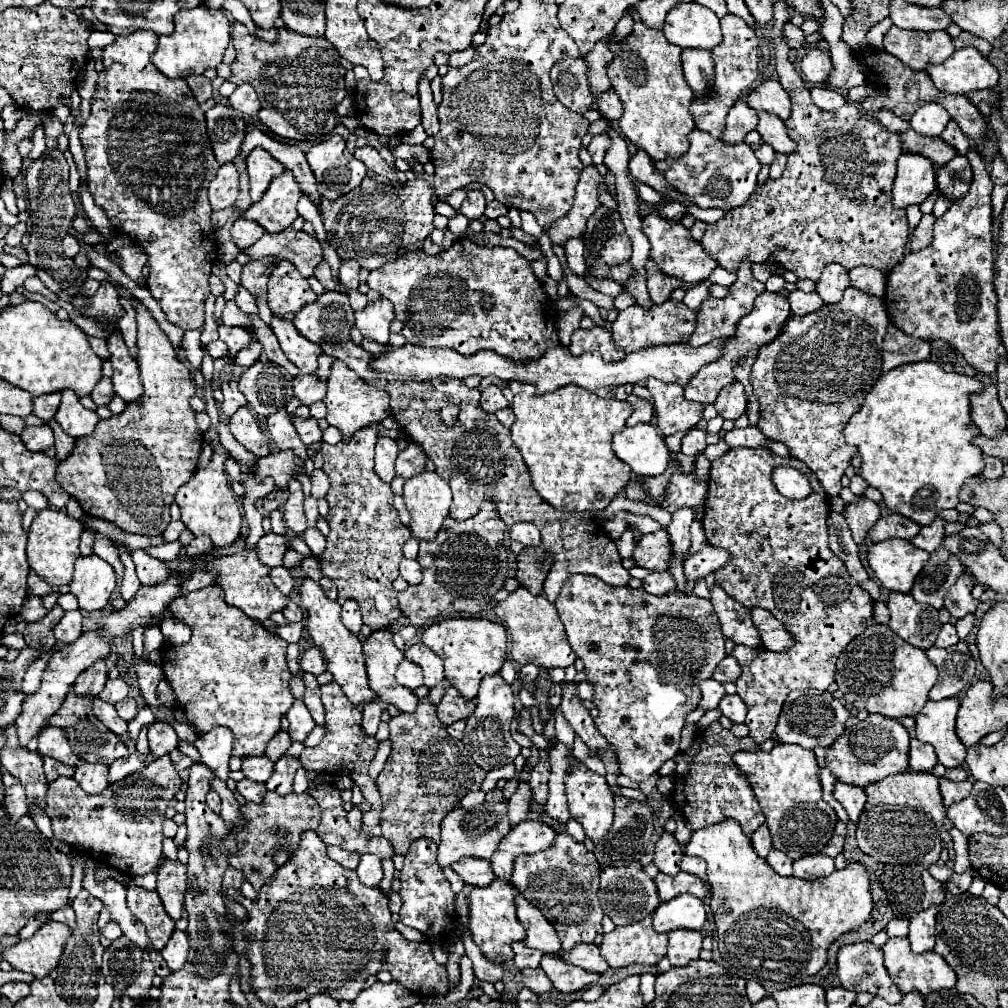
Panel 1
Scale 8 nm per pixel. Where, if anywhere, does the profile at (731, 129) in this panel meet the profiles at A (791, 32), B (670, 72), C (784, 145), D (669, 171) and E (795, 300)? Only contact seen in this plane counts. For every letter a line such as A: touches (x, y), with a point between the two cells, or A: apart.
A: apart
B: apart
C: touches (756, 120)
D: touches (729, 144)
E: apart

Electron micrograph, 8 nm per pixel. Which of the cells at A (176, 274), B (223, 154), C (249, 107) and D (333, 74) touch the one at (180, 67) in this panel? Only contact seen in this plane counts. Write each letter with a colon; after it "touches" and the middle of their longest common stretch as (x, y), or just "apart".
A: touches (155, 66)
B: apart
C: apart
D: touches (230, 31)

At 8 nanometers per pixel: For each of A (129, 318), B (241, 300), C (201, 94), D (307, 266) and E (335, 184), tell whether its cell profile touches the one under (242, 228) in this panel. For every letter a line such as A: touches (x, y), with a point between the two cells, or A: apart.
A: apart
B: apart
C: apart
D: touches (254, 242)
E: apart

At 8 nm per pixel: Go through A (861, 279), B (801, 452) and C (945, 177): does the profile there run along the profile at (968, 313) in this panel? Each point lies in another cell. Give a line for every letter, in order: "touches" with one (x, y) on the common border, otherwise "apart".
A: touches (885, 286)
B: touches (886, 309)
C: touches (970, 182)

